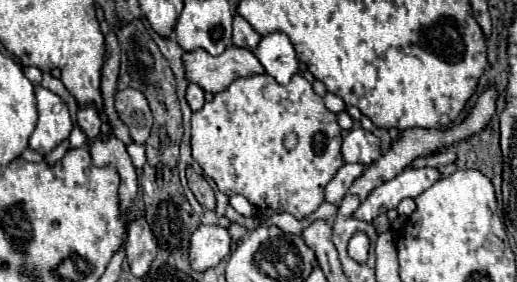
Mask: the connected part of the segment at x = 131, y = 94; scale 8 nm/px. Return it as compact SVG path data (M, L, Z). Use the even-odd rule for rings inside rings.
M124 89L116 93L116 111L120 119L128 125L130 135L136 143L146 143L152 127L152 113L148 101L138 89Z

